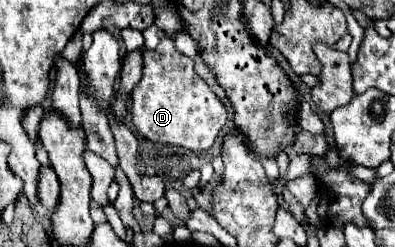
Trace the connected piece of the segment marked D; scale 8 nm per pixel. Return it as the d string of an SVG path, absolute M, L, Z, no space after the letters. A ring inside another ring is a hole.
M161 39L155 49L143 53L143 77L131 91L129 105L135 129L149 141L179 145L191 151L207 151L227 121L227 107L197 75L193 59L179 53L171 39Z

